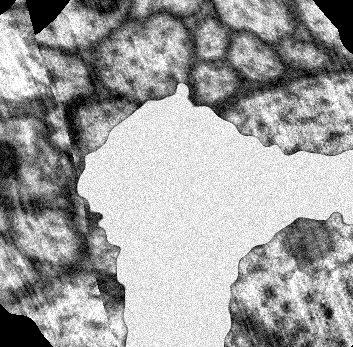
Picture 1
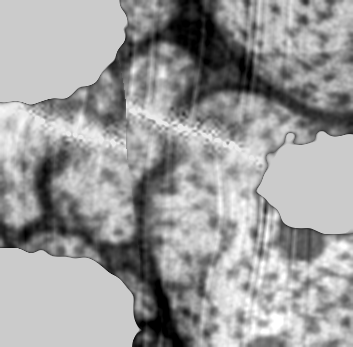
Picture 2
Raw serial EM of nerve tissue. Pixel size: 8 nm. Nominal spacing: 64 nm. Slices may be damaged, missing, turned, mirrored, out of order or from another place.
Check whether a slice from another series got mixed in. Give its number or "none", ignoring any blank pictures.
none

